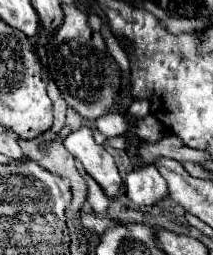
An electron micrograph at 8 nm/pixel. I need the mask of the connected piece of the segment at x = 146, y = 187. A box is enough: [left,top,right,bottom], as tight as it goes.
[125,166,169,206]

